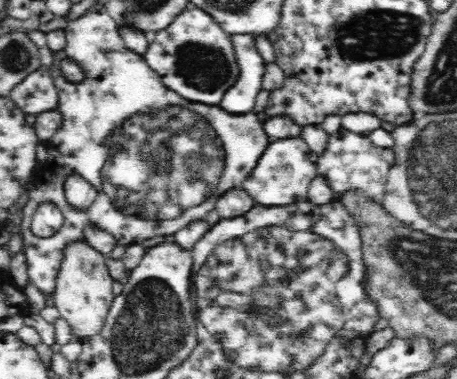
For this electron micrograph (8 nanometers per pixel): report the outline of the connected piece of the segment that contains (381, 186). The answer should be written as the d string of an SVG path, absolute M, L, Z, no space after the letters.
M340 127L329 134L326 148L319 153L317 160L317 176L321 176L331 188L331 192L340 196L346 192L358 192L372 202L381 204L386 194L390 164L381 154L368 135L359 135L354 131Z

